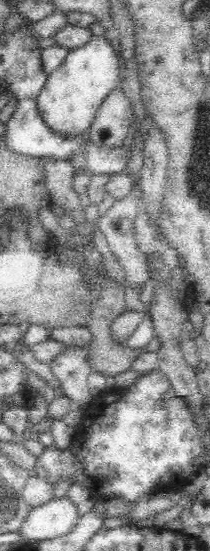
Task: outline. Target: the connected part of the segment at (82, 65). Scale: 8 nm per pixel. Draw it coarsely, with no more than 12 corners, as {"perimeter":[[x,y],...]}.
{"perimeter":[[104,36],[69,49],[37,96],[46,126],[87,134],[119,84]]}

